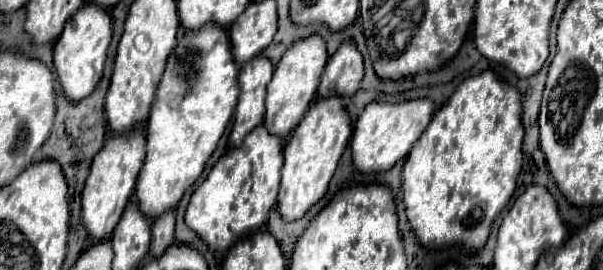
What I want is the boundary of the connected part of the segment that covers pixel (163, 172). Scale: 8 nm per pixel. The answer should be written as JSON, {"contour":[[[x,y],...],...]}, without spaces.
{"contour":[[[209,24],[199,32],[181,32],[177,46],[167,60],[163,80],[157,90],[157,100],[153,104],[149,122],[147,122],[147,158],[139,172],[137,180],[137,202],[145,216],[155,220],[157,216],[175,210],[185,190],[197,182],[205,170],[207,160],[217,148],[219,138],[223,136],[227,122],[237,106],[239,86],[237,86],[237,66],[231,56],[231,42],[225,30]]]}

